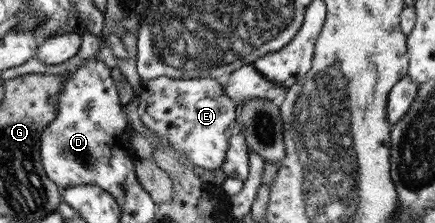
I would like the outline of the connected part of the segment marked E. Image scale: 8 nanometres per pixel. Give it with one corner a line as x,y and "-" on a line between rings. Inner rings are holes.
167,76
143,80
141,83
138,113
145,127
159,138
164,138
191,163
203,169
217,169
223,164
229,146
229,139
240,132
237,125
237,103
233,101
224,87
209,76
199,79
175,79

